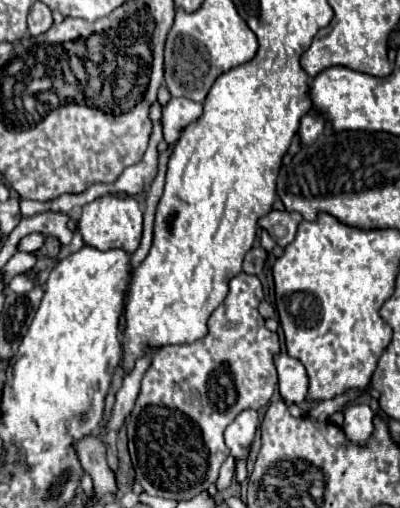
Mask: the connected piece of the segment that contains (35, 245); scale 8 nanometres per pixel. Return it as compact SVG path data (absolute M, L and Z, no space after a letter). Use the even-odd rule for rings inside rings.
M43 233L25 235L25 237L17 243L17 251L37 251L39 247L43 247L43 239L45 239Z

